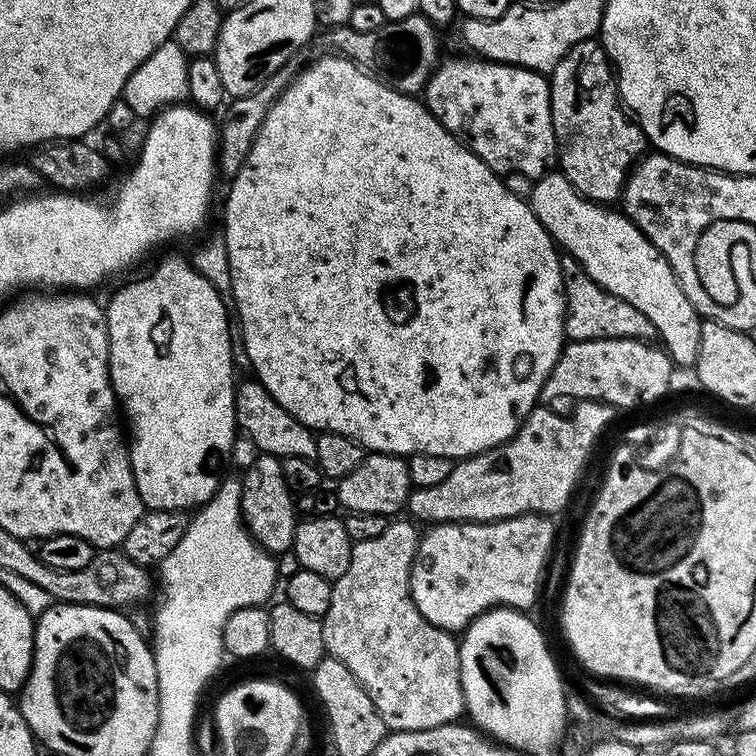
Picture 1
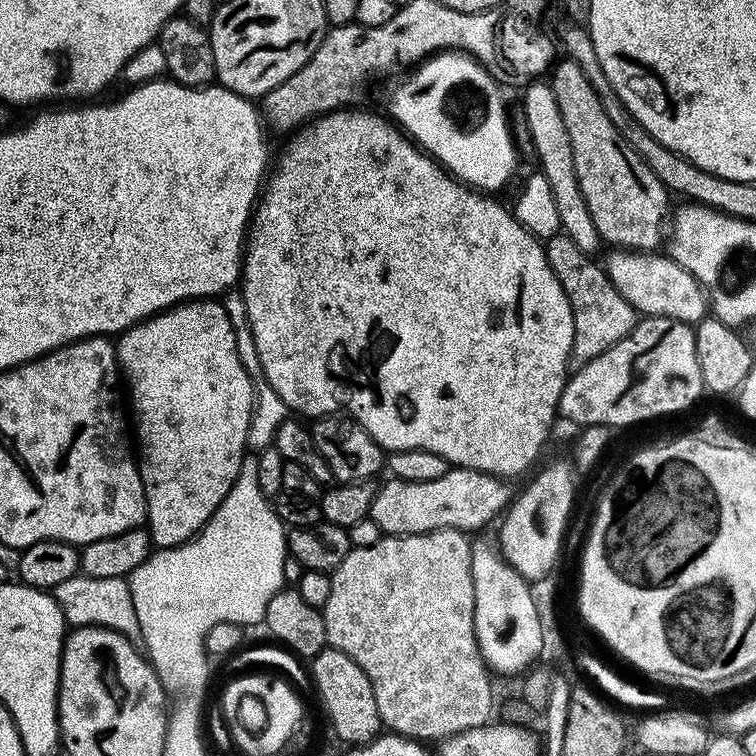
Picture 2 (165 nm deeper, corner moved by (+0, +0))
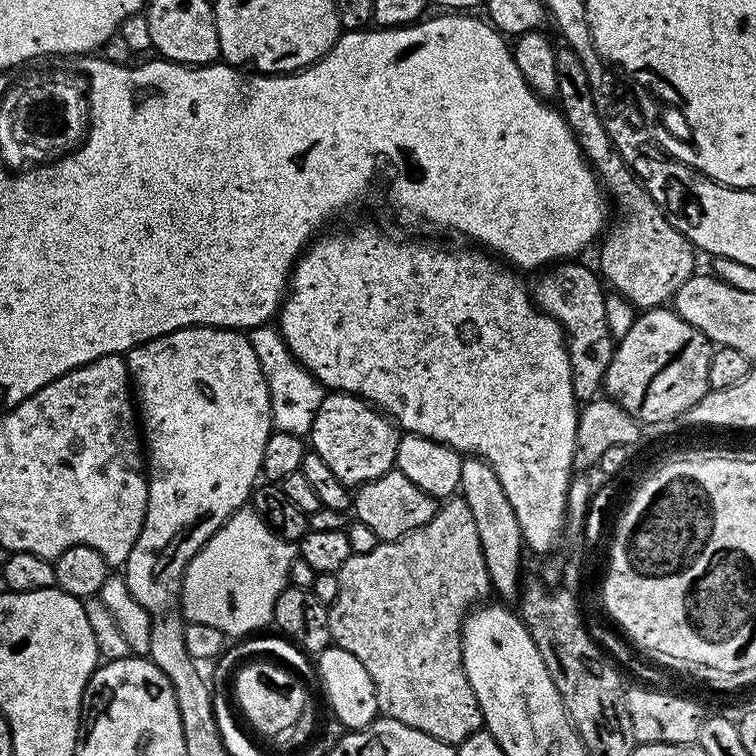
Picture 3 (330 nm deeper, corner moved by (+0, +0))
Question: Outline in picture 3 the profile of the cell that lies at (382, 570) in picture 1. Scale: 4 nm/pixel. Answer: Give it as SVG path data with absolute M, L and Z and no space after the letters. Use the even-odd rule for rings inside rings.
M452 498L447 501L448 504L437 511L426 526L422 526L413 532L407 532L402 538L397 540L385 540L370 554L353 554L339 570L340 585L338 586L338 598L330 605L328 617L330 618L330 634L332 635L332 644L342 650L350 650L362 666L366 666L366 674L374 678L374 690L378 694L378 706L380 712L387 719L397 720L414 730L422 730L442 742L458 746L470 734L481 731L484 719L482 710L478 706L478 698L466 678L464 669L464 642L462 633L464 631L464 617L473 611L474 606L479 605L485 599L484 595L489 595L492 583L486 570L486 558L482 554L482 542L478 536L478 525L474 522L474 514L470 514L470 506L466 506L463 498Z

